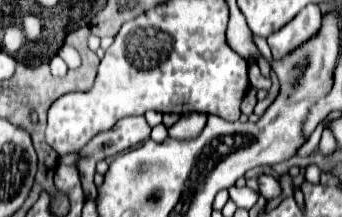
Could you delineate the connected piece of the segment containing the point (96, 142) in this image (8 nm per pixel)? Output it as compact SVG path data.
M128 116L118 120L118 124L108 130L96 134L86 146L78 152L78 170L82 180L82 190L86 200L96 200L96 186L92 184L94 168L100 160L116 156L128 148L142 144L150 136L150 126L144 116Z

